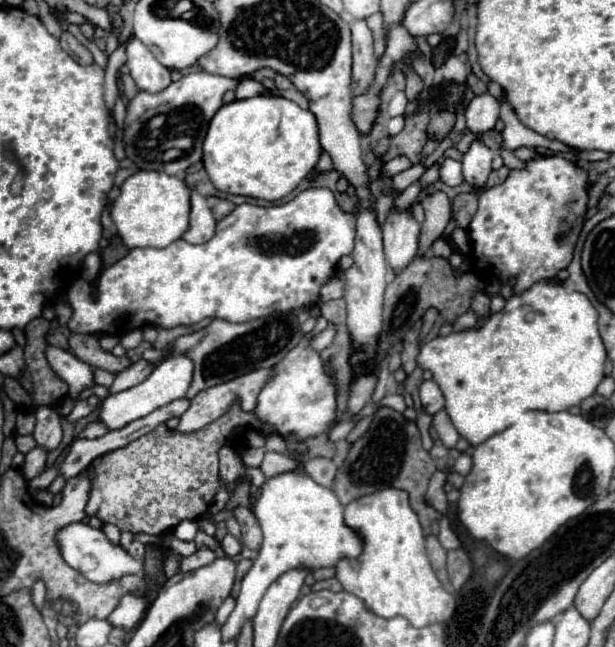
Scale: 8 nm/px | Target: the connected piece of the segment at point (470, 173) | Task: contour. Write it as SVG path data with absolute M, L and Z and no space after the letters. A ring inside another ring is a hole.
M474 140L470 144L470 148L462 160L462 174L464 174L464 180L472 188L478 190L486 184L488 174L492 172L492 166L490 166L492 156L494 156L494 152L482 140Z

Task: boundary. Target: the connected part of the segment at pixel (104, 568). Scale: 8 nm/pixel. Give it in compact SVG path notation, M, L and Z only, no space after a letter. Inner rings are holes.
M76 522L76 524L62 528L56 534L56 542L60 546L62 558L74 570L78 570L82 576L86 576L90 582L106 584L106 582L112 582L112 580L120 580L122 576L128 576L128 574L142 574L142 560L132 558L120 544L112 544L104 536L102 530L90 528L86 522Z

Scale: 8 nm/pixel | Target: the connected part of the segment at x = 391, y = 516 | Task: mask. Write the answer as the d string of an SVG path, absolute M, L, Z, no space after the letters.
M382 488L374 494L356 498L344 508L344 522L362 538L362 552L354 568L348 558L336 564L336 578L346 592L356 594L366 606L382 616L404 616L412 626L448 622L456 610L456 598L436 578L424 548L424 534L416 512L410 508L408 492Z

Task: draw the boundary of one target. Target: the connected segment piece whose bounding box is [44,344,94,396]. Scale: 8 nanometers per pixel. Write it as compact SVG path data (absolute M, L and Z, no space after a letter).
M48 344L44 354L50 368L70 386L70 396L78 396L84 388L94 384L92 368L86 362L78 360L72 352Z

